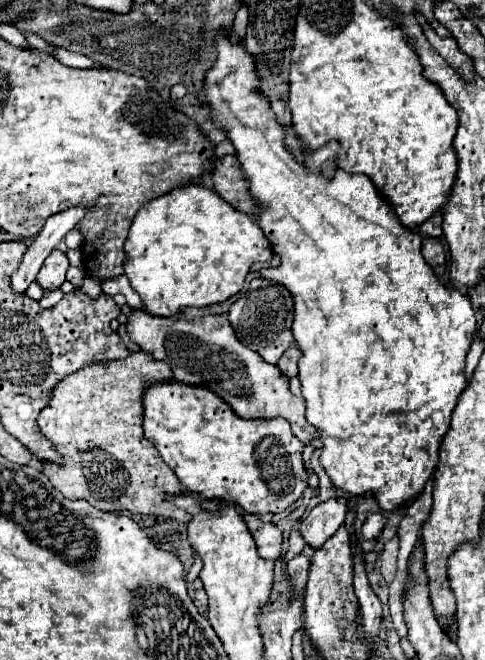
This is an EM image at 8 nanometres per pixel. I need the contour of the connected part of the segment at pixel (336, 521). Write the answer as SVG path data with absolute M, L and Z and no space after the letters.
M330 498L310 510L310 514L300 520L300 532L312 548L320 548L328 536L332 536L346 518L346 498Z

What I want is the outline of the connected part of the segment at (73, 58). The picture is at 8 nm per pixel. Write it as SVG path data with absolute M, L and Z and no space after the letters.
M52 46L52 56L66 64L66 66L72 66L72 68L92 68L94 62L90 62L90 58L82 56L82 54L76 54L76 52L70 52L70 50L64 50L64 48L58 48L58 46Z

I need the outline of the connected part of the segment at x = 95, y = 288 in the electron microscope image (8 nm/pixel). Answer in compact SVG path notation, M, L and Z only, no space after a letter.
M84 274L84 280L82 280L82 286L80 286L80 290L82 292L88 292L88 296L98 296L100 292L102 292L102 288L100 288L100 282L98 280L94 280L94 278L90 278L90 276L86 276Z

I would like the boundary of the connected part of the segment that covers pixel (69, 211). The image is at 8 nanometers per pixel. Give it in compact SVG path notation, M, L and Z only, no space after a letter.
M78 204L72 208L66 208L54 216L50 216L44 224L44 228L40 230L40 234L32 240L32 244L28 246L20 268L12 274L12 288L16 292L26 292L28 284L36 278L40 266L44 264L46 256L58 246L58 242L88 214L92 206L86 204Z

